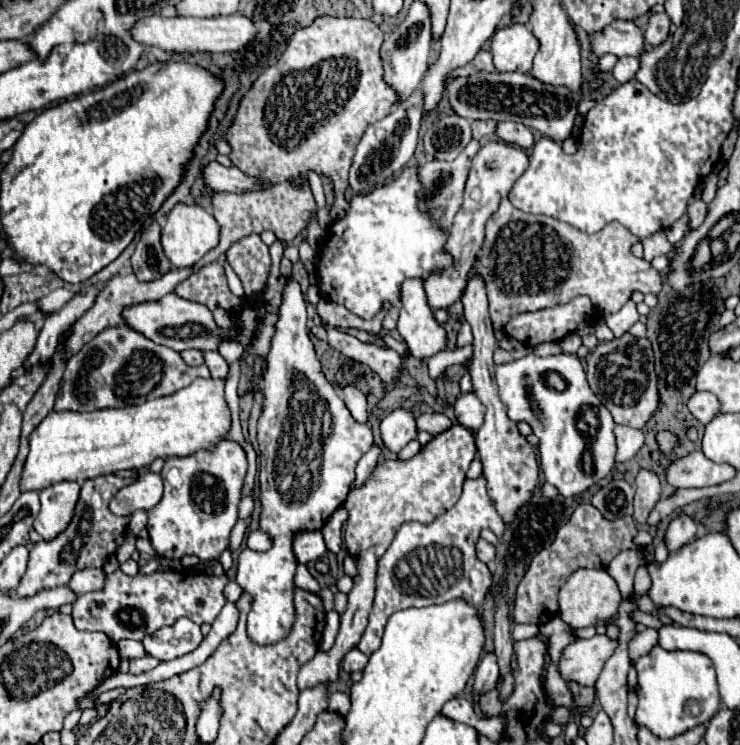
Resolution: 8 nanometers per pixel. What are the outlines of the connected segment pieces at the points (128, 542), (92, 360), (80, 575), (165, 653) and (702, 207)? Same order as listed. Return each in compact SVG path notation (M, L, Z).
M128 533L122 545L117 549L115 556L119 563L125 563L136 550L137 537Z
M116 325L98 333L76 355L72 355L62 377L54 409L96 411L106 407L138 405L152 397L172 395L188 387L198 377L210 377L210 371L204 363L190 367L182 361L180 353L172 351L170 347L156 345L126 325Z
M84 569L76 571L68 585L72 591L82 595L88 591L100 591L100 587L104 587L104 579L106 579L104 569Z
M176 619L176 623L162 627L156 635L146 635L142 645L146 653L158 661L172 661L194 651L202 641L200 627L190 619Z
M694 199L694 201L688 205L686 215L688 215L688 219L690 219L690 223L688 223L690 229L700 227L702 221L704 221L704 217L706 217L706 203L700 201L700 199Z

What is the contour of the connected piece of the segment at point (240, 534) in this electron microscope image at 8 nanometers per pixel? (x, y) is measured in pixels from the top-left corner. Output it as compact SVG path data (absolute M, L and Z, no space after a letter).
M246 519L246 521L238 521L236 525L234 525L234 529L232 529L232 535L230 535L230 551L236 551L238 547L240 547L240 543L244 541L244 535L246 535L246 527L248 527L248 523L250 523L250 519Z

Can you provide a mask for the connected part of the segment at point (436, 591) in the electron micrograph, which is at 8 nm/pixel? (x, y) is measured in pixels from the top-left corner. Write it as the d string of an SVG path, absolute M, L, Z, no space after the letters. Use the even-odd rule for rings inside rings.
M484 475L466 479L458 503L444 515L436 517L432 523L402 523L394 535L394 541L378 559L374 609L370 613L362 641L358 643L358 649L366 655L372 655L380 647L386 621L394 611L424 605L442 605L452 599L464 599L474 607L480 607L492 585L492 573L484 563L478 561L474 553L482 529L490 529L498 537L502 537L506 529L506 523L500 519L492 499L488 499ZM472 573L478 573L480 581L474 581Z

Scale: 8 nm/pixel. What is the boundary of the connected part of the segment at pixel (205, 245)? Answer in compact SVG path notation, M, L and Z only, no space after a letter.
M178 203L168 213L166 225L162 227L162 249L174 267L192 267L210 249L214 249L218 245L218 231L220 231L220 227L218 227L216 219L206 209L202 209L200 205Z

